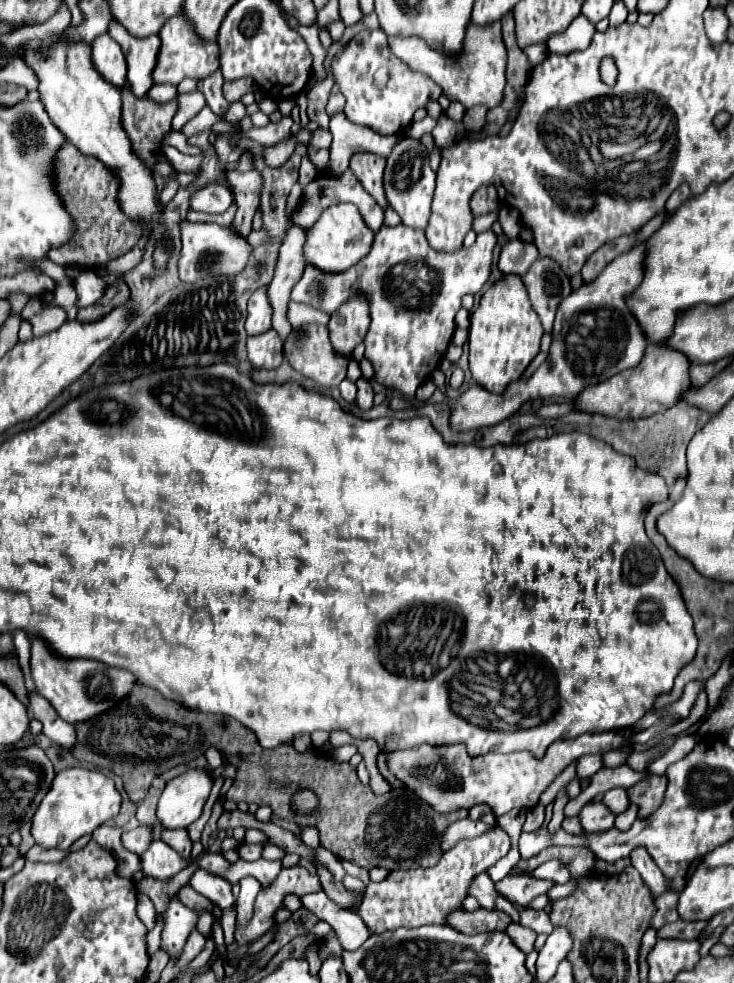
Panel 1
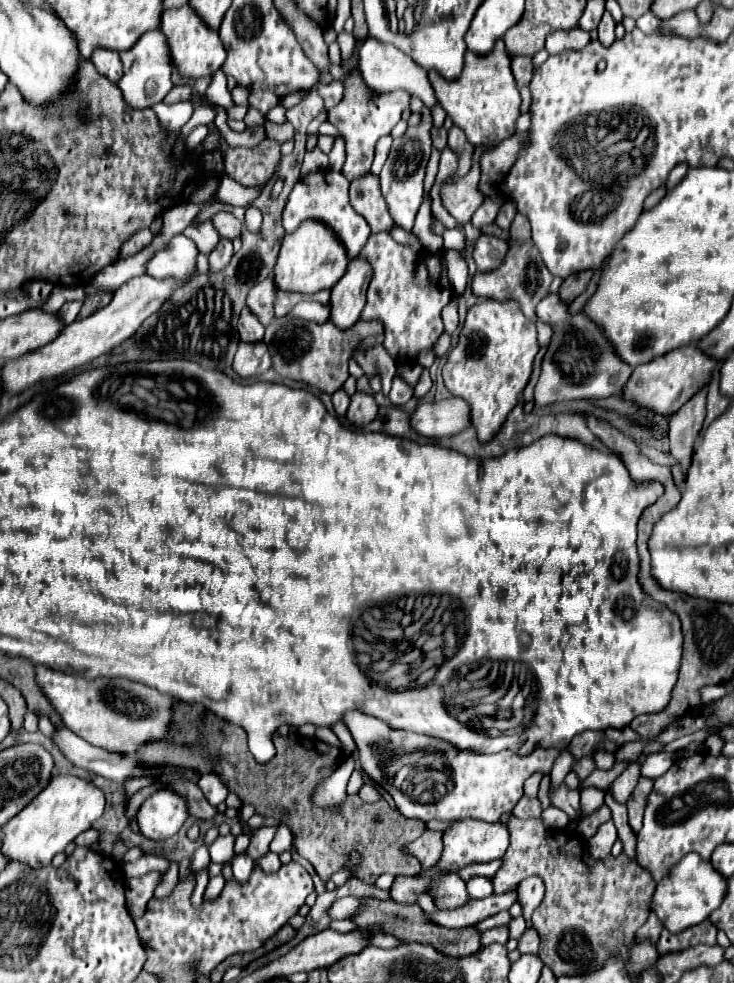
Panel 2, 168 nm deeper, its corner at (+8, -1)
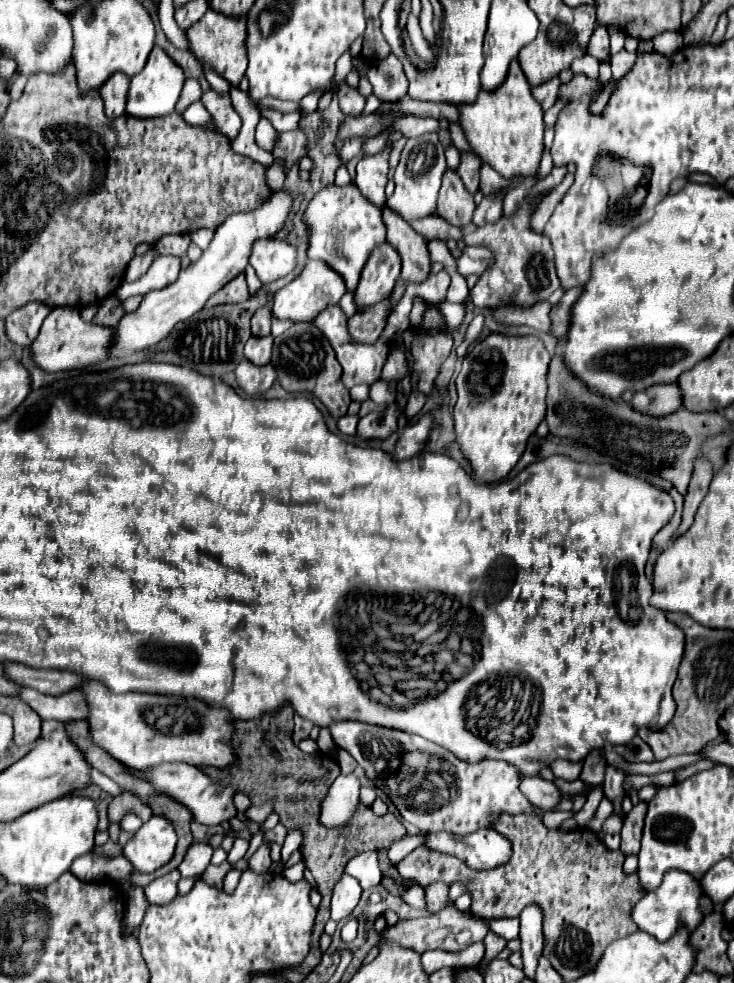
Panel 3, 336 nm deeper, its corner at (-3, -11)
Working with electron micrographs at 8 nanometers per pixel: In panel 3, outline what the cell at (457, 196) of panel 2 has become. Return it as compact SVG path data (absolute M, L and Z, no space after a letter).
M446 168L442 176L442 188L438 196L436 214L446 218L448 224L462 228L472 222L474 210L476 210L474 196L466 190L458 172L452 168Z

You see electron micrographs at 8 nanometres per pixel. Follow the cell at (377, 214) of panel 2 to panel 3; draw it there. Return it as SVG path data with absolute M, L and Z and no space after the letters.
M382 206L382 220L386 224L386 242L400 254L402 258L402 274L404 282L420 282L426 280L430 272L430 258L426 250L426 240L412 230L412 226L392 208Z

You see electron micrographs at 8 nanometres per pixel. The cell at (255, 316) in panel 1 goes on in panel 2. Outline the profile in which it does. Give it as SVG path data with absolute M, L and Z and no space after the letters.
M247 308L239 316L237 330L239 330L239 340L241 342L261 342L263 340L263 332L265 332L261 322Z

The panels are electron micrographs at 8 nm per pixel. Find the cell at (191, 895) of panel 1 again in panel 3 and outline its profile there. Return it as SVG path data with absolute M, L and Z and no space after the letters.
M172 870L168 874L164 874L162 878L156 878L154 882L150 882L144 892L150 904L168 904L176 894L178 894L178 880L180 880L180 872Z

